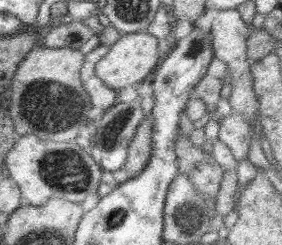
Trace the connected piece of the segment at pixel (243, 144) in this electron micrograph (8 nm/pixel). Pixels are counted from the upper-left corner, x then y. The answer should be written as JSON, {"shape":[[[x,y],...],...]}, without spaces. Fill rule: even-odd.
{"shape":[[[231,114],[219,121],[219,141],[225,143],[237,161],[247,158],[252,127],[240,114]]]}

